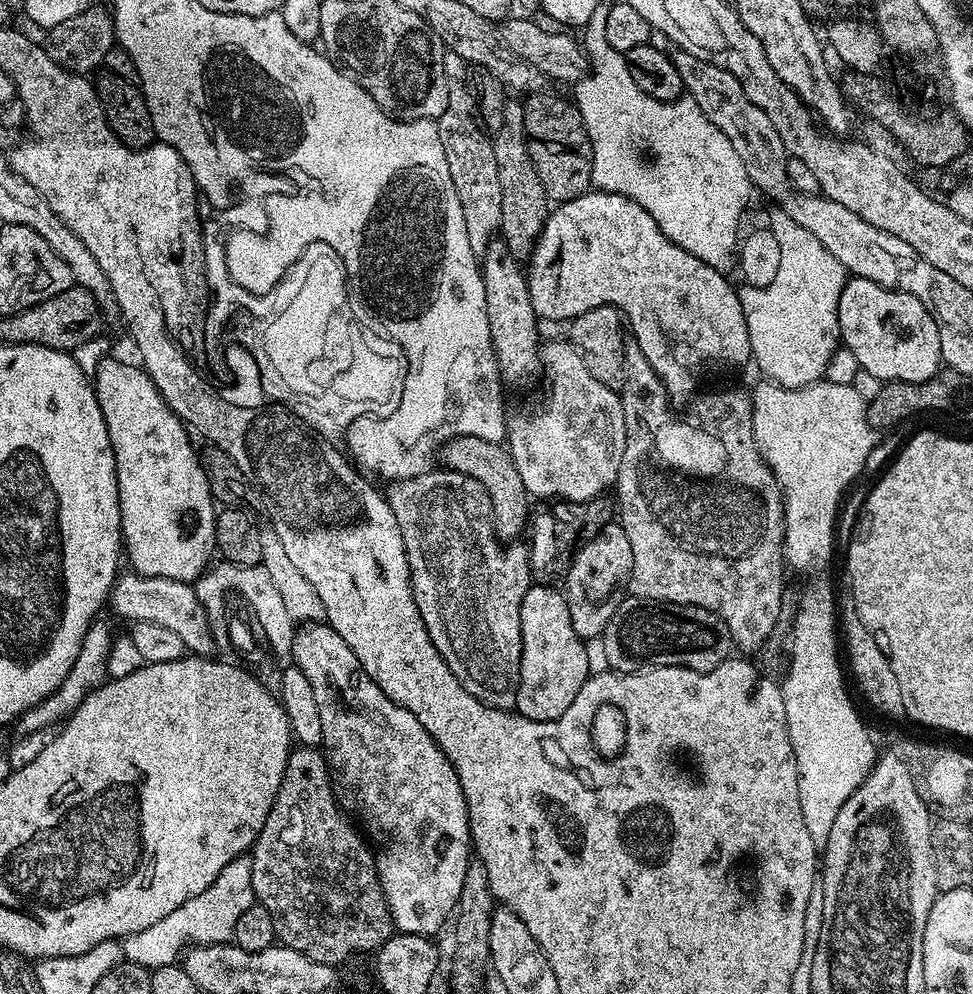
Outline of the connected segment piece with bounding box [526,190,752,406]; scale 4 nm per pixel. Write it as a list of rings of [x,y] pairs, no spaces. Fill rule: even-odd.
[[[589,190],[578,198],[557,203],[549,211],[540,237],[532,247],[526,275],[530,302],[541,321],[571,322],[576,316],[586,314],[586,310],[603,304],[618,309],[642,354],[646,354],[650,366],[660,376],[673,405],[687,405],[697,395],[696,383],[703,372],[711,368],[736,368],[747,360],[749,363],[752,356],[740,293],[735,287],[732,289],[729,277],[670,242],[658,230],[658,222],[638,202],[617,192]]]

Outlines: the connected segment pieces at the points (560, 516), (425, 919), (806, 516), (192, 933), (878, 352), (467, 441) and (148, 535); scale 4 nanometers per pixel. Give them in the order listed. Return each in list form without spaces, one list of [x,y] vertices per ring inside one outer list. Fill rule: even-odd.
[[[607,495],[595,496],[589,500],[556,500],[545,503],[544,508],[535,509],[530,520],[532,540],[528,550],[528,562],[532,565],[532,574],[537,581],[552,582],[552,579],[567,576],[572,557],[578,546],[593,540],[607,524],[613,523],[614,504]]]
[[[304,622],[297,627],[296,633],[294,634],[294,642],[292,643],[290,660],[298,670],[302,670],[302,674],[306,674],[306,678],[310,681],[310,690],[314,690],[314,702],[318,702],[318,715],[322,718],[322,738],[324,739],[322,748],[326,753],[328,767],[336,783],[334,791],[337,800],[340,802],[340,807],[348,814],[356,812],[357,817],[355,816],[355,819],[361,825],[364,823],[368,827],[366,836],[374,845],[376,873],[380,876],[382,894],[388,903],[388,909],[392,915],[392,923],[395,931],[397,933],[418,934],[419,936],[427,936],[429,938],[435,937],[435,932],[444,923],[447,925],[450,917],[457,910],[459,894],[462,893],[462,884],[465,881],[468,863],[470,861],[470,853],[473,851],[472,835],[470,834],[470,826],[468,825],[466,798],[462,794],[462,786],[458,782],[458,774],[454,770],[454,766],[446,758],[443,750],[434,742],[434,738],[430,738],[430,734],[426,734],[422,722],[418,722],[418,718],[414,718],[414,714],[410,714],[410,710],[398,707],[368,677],[366,670],[358,662],[354,650],[350,650],[350,646],[346,646],[346,642],[342,642],[342,638],[327,622]]]
[[[827,378],[815,383],[808,384],[805,388],[784,388],[780,384],[763,382],[756,389],[751,389],[752,398],[752,436],[760,448],[762,458],[768,463],[768,468],[776,476],[784,494],[784,563],[789,569],[792,568],[816,568],[828,560],[832,552],[832,527],[836,524],[836,511],[840,508],[840,499],[844,491],[852,484],[852,479],[864,468],[868,455],[876,448],[877,429],[873,428],[868,421],[868,406],[866,396],[859,392],[859,387],[851,384],[835,384]]]
[[[243,855],[234,858],[234,862],[227,864],[222,874],[218,874],[218,878],[210,882],[210,886],[206,886],[200,894],[194,894],[189,900],[182,902],[178,910],[166,914],[166,918],[154,922],[154,926],[146,926],[146,930],[138,930],[123,937],[124,960],[151,970],[177,963],[178,953],[185,946],[223,944],[231,941],[238,918],[242,918],[245,910],[250,910],[252,903],[254,903],[252,861],[247,855]]]
[[[852,276],[842,290],[842,298],[838,308],[840,322],[840,338],[843,347],[858,358],[861,369],[869,372],[876,382],[895,382],[901,380],[907,384],[926,382],[937,372],[941,371],[941,343],[939,342],[939,328],[931,312],[926,306],[910,293],[895,292],[883,288],[864,277]]]
[[[454,436],[443,445],[442,464],[445,469],[461,472],[474,478],[487,490],[492,503],[492,521],[496,527],[497,537],[501,541],[515,541],[519,537],[516,535],[523,528],[525,531],[530,520],[530,508],[528,512],[530,497],[526,486],[522,486],[522,477],[518,474],[518,466],[514,466],[507,447],[473,436]]]
[[[109,358],[101,362],[94,377],[98,406],[102,410],[102,418],[106,418],[116,459],[122,548],[127,563],[128,560],[132,563],[129,564],[131,571],[143,576],[195,582],[214,556],[218,508],[213,501],[201,457],[192,449],[193,437],[189,429],[170,410],[143,367],[133,364]]]

